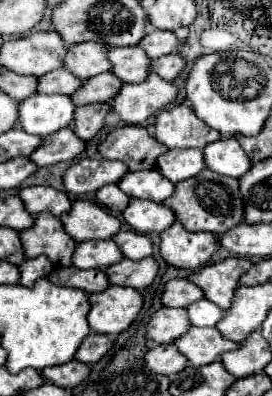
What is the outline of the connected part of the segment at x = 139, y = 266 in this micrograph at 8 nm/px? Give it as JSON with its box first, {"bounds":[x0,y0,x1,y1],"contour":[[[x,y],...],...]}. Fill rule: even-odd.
{"bounds":[107,257,159,289],"contour":[[[145,257],[141,261],[131,261],[123,259],[107,269],[109,281],[113,285],[123,285],[123,287],[135,287],[135,289],[145,289],[153,283],[157,277],[159,263],[153,257]]]}

